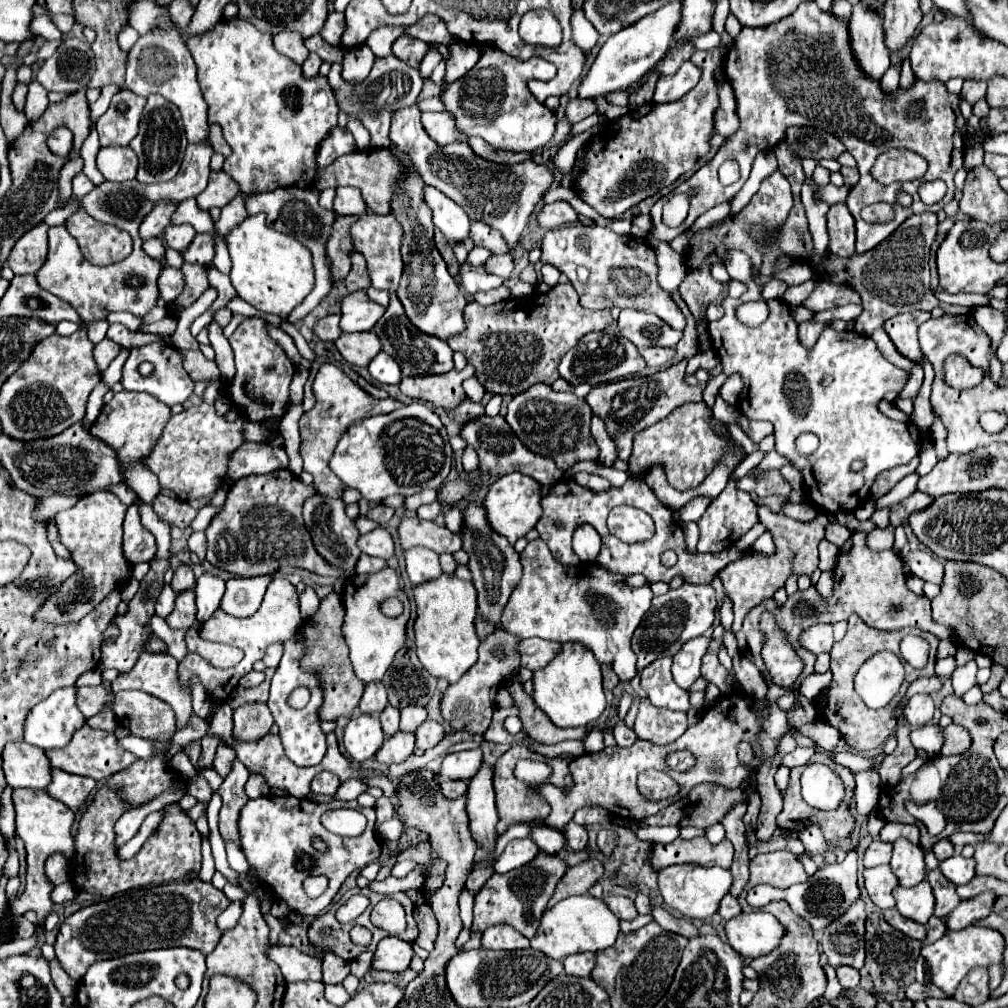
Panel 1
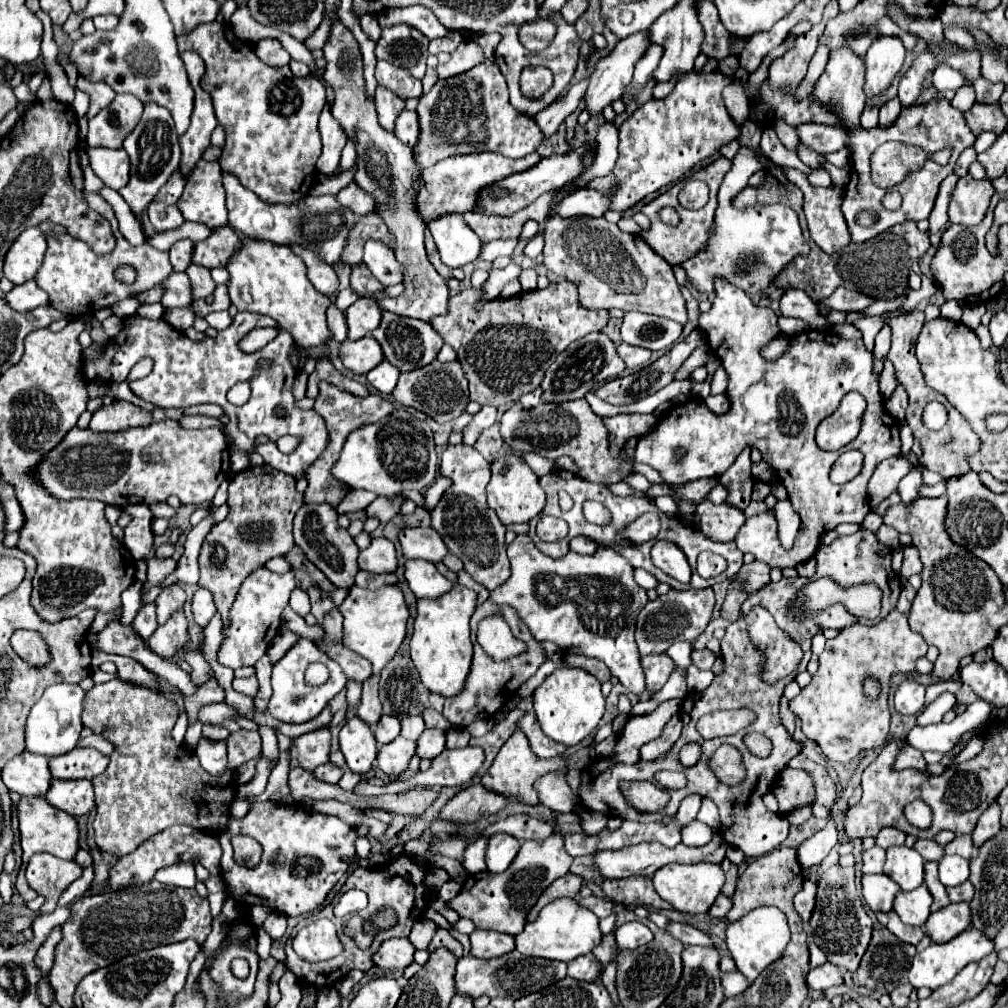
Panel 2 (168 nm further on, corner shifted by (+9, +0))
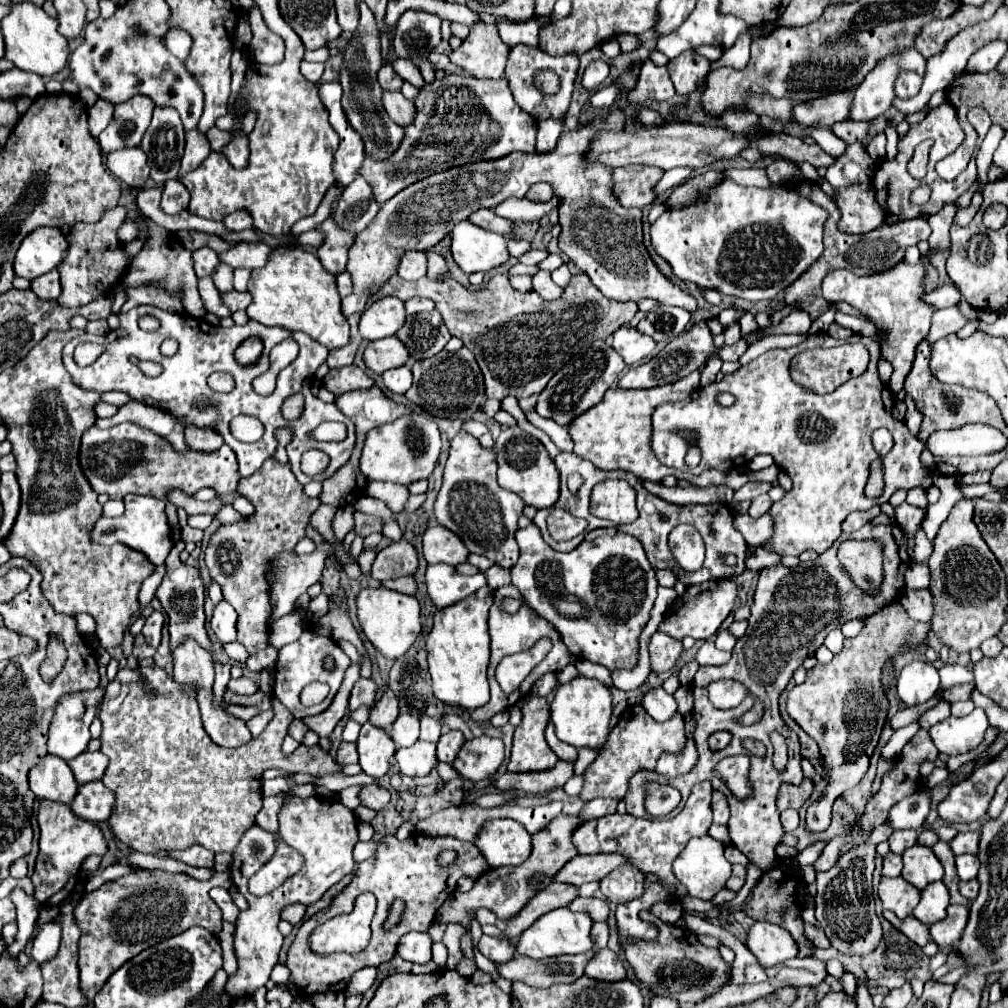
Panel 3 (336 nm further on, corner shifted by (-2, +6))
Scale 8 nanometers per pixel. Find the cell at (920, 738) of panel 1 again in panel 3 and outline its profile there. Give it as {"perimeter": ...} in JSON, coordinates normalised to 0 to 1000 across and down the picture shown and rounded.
{"perimeter":[[[967,702],[963,708],[955,712],[941,710],[939,714],[922,722],[924,734],[932,746],[939,750],[965,746],[975,734],[977,724],[981,722],[981,714],[975,702]]]}

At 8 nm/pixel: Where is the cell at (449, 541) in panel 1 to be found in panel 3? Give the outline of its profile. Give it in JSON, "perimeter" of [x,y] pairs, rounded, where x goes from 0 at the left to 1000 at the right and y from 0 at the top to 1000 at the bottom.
{"perimeter":[[[441,522],[424,524],[420,530],[420,552],[426,560],[459,560],[465,552],[463,542],[459,540],[453,530],[443,526]]]}

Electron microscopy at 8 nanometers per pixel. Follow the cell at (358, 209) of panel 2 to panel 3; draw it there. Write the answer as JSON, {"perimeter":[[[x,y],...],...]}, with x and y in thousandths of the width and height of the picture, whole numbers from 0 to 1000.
{"perimeter":[[[501,77],[430,79],[416,89],[410,103],[414,107],[412,119],[408,125],[402,125],[402,135],[390,155],[384,159],[362,157],[360,161],[358,175],[368,183],[376,202],[384,200],[410,181],[449,165],[491,159],[507,151],[529,151],[533,121],[509,101]]]}

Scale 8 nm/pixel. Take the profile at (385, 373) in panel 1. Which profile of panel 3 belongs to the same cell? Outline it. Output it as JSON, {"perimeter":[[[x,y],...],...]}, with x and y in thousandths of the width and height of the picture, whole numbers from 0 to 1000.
{"perimeter":[[[398,363],[394,367],[384,367],[380,371],[380,379],[390,391],[402,391],[408,385],[408,367],[406,367],[406,363]]]}

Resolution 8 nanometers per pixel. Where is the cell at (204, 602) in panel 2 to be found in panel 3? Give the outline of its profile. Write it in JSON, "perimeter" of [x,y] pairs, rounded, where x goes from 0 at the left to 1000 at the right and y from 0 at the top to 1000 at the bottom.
{"perimeter":[[[223,595],[219,599],[215,599],[211,613],[209,613],[209,623],[221,639],[235,635],[233,619],[235,619],[235,607],[231,605],[231,601]]]}

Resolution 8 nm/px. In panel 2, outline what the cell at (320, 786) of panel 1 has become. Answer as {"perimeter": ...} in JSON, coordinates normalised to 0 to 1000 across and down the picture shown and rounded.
{"perimeter":[[[325,756],[325,758],[315,760],[315,762],[312,764],[312,770],[313,770],[315,774],[319,774],[319,776],[335,778],[335,774],[337,774],[337,770],[339,770],[339,764],[337,764],[335,760],[331,760],[329,756]]]}

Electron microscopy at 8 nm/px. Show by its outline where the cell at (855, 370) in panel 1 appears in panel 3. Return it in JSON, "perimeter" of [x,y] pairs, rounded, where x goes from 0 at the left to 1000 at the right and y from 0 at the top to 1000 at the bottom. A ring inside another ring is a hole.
{"perimeter":[[[816,331],[803,333],[799,339],[787,345],[769,345],[735,363],[729,371],[717,373],[711,381],[693,384],[676,399],[660,399],[648,409],[648,448],[660,462],[695,470],[697,466],[729,466],[745,458],[751,450],[765,450],[769,460],[777,464],[787,476],[785,488],[775,498],[769,498],[763,510],[769,516],[767,536],[759,544],[769,546],[773,552],[793,552],[799,546],[818,548],[834,530],[834,518],[848,506],[860,506],[864,502],[882,498],[890,486],[902,486],[908,482],[922,484],[926,481],[922,466],[914,466],[912,450],[916,438],[912,438],[896,419],[888,419],[884,405],[888,401],[886,391],[876,383],[870,371],[872,341],[860,333],[848,331],[840,339],[856,339],[864,351],[858,371],[834,381],[828,389],[811,393],[791,383],[783,373],[783,359],[787,351],[803,345],[813,345],[818,339]],[[709,389],[725,389],[731,399],[725,405],[711,403]],[[670,425],[688,425],[693,431],[693,442],[697,446],[695,460],[684,464],[680,460],[682,437],[670,429]],[[880,425],[886,431],[888,442],[876,454],[878,462],[878,486],[872,494],[860,494],[856,484],[862,472],[862,460],[872,454],[864,440],[864,429]]]}

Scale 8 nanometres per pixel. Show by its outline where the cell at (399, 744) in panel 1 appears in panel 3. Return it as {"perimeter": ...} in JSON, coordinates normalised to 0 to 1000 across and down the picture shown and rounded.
{"perimeter":[[[414,734],[406,742],[396,742],[392,746],[392,754],[396,758],[398,768],[402,770],[426,770],[432,760],[434,760],[434,750],[432,750],[432,738]]]}

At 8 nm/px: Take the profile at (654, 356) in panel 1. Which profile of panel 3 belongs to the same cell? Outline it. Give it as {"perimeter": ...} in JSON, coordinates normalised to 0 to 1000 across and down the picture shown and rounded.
{"perimeter":[[[618,323],[614,327],[608,329],[608,339],[606,345],[612,347],[612,351],[616,351],[616,355],[620,357],[620,361],[632,361],[638,355],[642,355],[648,345],[650,345],[650,337],[636,331],[632,325],[624,325]]]}

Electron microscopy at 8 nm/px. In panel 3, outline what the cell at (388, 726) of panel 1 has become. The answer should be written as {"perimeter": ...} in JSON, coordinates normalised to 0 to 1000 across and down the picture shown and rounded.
{"perimeter":[[[396,708],[396,712],[384,722],[384,728],[396,742],[410,740],[416,734],[416,714],[408,708]]]}

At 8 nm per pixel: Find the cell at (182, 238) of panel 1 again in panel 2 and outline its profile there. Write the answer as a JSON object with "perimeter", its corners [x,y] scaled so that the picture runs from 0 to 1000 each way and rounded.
{"perimeter":[[[177,238],[175,242],[171,242],[169,246],[169,260],[171,266],[175,270],[183,270],[188,264],[188,256],[190,256],[190,238]]]}

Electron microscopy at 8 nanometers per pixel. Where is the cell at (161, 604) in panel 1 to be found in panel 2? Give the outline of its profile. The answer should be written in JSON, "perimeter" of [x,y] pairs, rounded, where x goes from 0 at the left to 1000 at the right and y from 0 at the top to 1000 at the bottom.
{"perimeter":[[[153,597],[143,599],[143,601],[139,603],[139,607],[135,609],[135,613],[133,613],[131,621],[133,621],[133,625],[135,625],[143,635],[147,635],[147,633],[149,633],[149,629],[157,623],[155,599],[153,599]]]}

